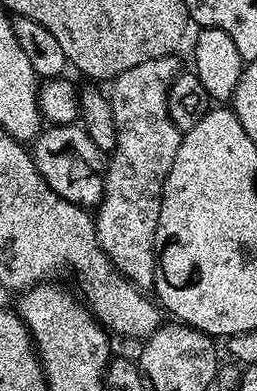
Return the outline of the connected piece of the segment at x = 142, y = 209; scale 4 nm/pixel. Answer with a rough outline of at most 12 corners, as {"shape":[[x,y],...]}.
{"shape":[[176,55],[108,89],[117,144],[95,209],[114,268],[153,288],[153,239],[181,133]]}

